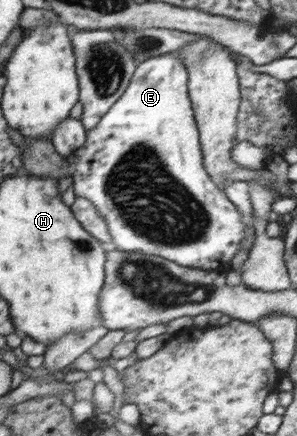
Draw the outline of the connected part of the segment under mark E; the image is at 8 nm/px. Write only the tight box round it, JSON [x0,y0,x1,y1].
[64,52,246,272]

